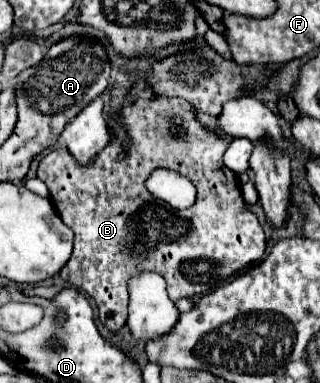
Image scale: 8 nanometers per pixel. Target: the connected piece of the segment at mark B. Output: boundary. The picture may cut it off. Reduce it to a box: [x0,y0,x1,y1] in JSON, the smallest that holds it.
[37,96,265,332]

